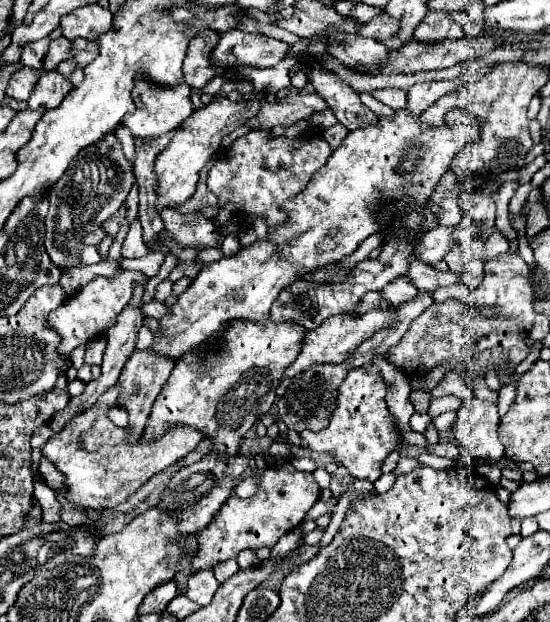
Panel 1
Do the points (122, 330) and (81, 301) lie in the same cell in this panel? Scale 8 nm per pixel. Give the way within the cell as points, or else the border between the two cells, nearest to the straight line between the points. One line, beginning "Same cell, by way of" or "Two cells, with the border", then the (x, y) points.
Two cells, with the border (103, 335), (106, 333), (106, 330), (109, 330), (114, 325), (117, 317), (129, 306), (135, 289), (145, 285)

